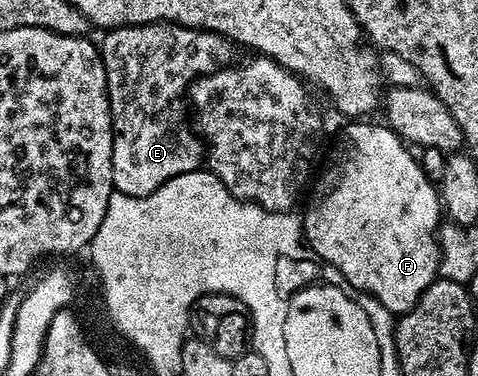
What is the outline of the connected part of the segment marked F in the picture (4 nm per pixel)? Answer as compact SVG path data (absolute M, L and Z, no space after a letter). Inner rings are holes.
M370 119L346 123L334 149L335 161L319 181L317 178L313 182L314 202L302 217L304 240L314 255L336 267L352 287L371 293L391 315L409 311L439 276L438 231L444 217L443 205L435 182L426 178L421 163L409 151L407 142L385 123L373 125Z

